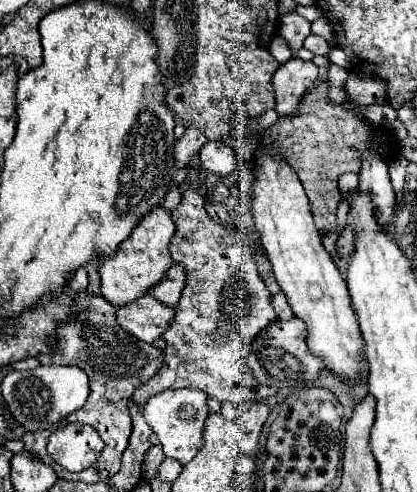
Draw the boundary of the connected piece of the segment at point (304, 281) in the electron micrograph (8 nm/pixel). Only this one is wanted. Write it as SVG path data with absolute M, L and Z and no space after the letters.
M266 153L258 159L258 167L252 169L252 177L254 177L254 181L252 181L254 223L256 223L256 229L260 231L262 245L266 249L270 263L272 263L272 269L274 269L274 275L276 275L280 289L288 297L288 303L290 303L294 315L300 317L308 325L308 347L310 347L310 351L314 355L320 355L326 361L326 367L330 371L334 371L338 377L356 379L362 373L362 367L360 367L360 349L364 347L362 335L360 335L360 329L358 329L356 315L350 307L350 295L348 295L348 289L346 289L346 281L342 279L338 267L334 265L334 261L330 259L330 255L322 247L322 237L320 237L318 229L314 227L310 203L308 203L308 197L306 197L306 191L304 191L300 179L282 161L282 157L270 155L270 153Z

